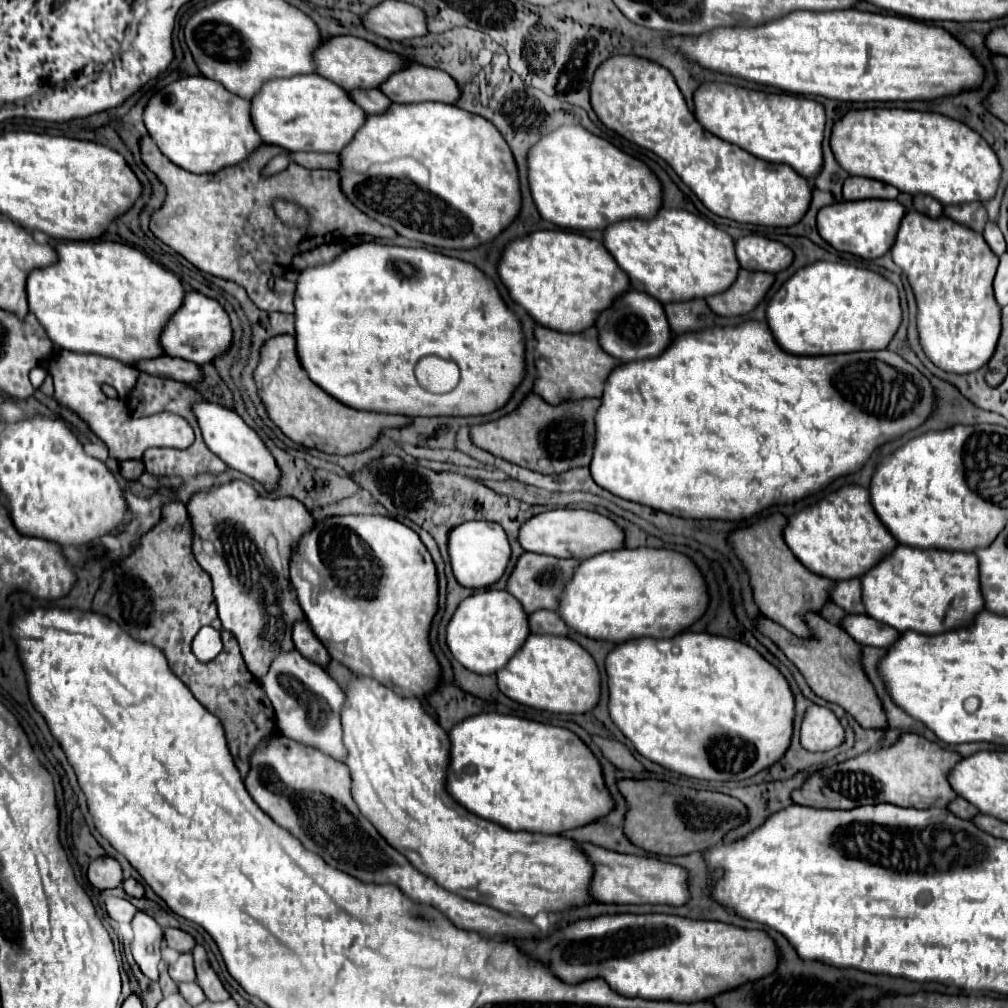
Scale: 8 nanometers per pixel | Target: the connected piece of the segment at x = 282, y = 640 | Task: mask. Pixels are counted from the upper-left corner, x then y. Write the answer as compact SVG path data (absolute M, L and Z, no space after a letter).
M231 481L227 485L211 489L209 493L193 495L187 505L187 511L193 521L193 535L195 535L193 553L199 565L213 579L213 595L223 629L235 635L241 647L241 655L247 663L247 669L257 679L261 679L261 675L269 671L269 663L273 663L277 655L291 651L295 647L291 639L293 625L297 621L305 621L305 613L297 603L295 589L291 589L289 563L293 549L299 543L299 537L305 535L305 531L311 531L315 521L311 513L305 509L305 505L299 503L297 499L259 497L259 493L249 483L243 481Z

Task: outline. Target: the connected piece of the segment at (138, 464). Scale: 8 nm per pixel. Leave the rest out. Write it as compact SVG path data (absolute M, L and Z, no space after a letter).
M125 460L119 462L120 473L128 481L136 481L145 471L142 460Z

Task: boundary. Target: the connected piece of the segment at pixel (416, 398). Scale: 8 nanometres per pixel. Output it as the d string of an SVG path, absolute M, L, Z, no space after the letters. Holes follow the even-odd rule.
M361 243L333 263L303 271L295 293L295 329L297 353L311 381L361 411L407 417L489 415L507 405L527 373L521 319L505 305L497 285L475 265L427 249ZM425 355L439 355L459 365L461 381L453 391L435 395L417 383L413 369Z

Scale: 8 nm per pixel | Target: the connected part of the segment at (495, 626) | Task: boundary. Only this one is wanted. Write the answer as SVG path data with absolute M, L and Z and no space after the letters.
M485 589L459 603L455 615L451 617L451 621L447 625L447 645L453 653L453 657L469 671L479 673L479 675L493 675L493 673L501 671L501 667L505 667L505 663L519 651L519 647L529 637L529 623L525 623L525 619L527 619L527 613L521 609L521 603L513 595L509 595L507 591Z

